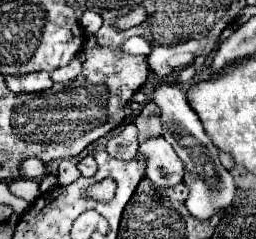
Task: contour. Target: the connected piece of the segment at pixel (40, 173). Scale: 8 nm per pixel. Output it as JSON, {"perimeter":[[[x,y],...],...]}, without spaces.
{"perimeter":[[[25,158],[21,162],[19,172],[21,172],[21,176],[25,176],[29,180],[39,180],[45,176],[45,164],[39,158]]]}

